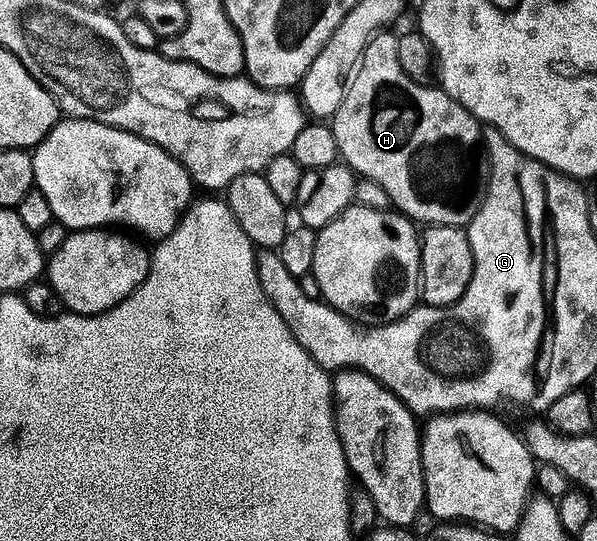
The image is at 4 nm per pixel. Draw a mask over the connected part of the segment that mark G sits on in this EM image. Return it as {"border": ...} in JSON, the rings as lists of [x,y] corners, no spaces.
{"border":[[[485,129],[482,134],[482,142],[484,146],[496,144],[496,156],[488,160],[489,167],[492,167],[490,178],[487,181],[488,197],[485,198],[484,204],[478,210],[476,219],[470,225],[471,231],[468,232],[470,246],[476,255],[474,278],[470,280],[470,290],[466,290],[466,294],[462,294],[462,298],[458,302],[454,302],[454,306],[449,308],[417,306],[413,312],[406,314],[400,320],[393,320],[380,326],[384,328],[355,328],[352,325],[355,323],[349,317],[342,315],[338,310],[334,310],[332,305],[324,303],[323,299],[317,298],[315,295],[312,297],[303,288],[302,285],[304,284],[290,274],[290,271],[286,270],[286,265],[282,262],[279,251],[261,251],[256,261],[262,286],[272,300],[272,305],[279,312],[282,312],[282,322],[286,322],[286,326],[290,330],[290,334],[294,334],[298,346],[302,346],[302,350],[306,350],[306,354],[310,354],[310,358],[314,358],[314,362],[319,368],[324,369],[329,374],[349,370],[365,372],[367,376],[374,378],[382,386],[389,388],[417,418],[431,418],[449,412],[468,412],[472,409],[500,410],[498,408],[502,407],[503,404],[517,404],[518,407],[525,408],[529,413],[536,414],[536,400],[540,400],[540,392],[544,392],[544,376],[548,376],[548,372],[544,372],[543,366],[538,361],[550,322],[550,304],[546,299],[546,292],[544,296],[544,232],[546,236],[546,221],[549,219],[546,190],[554,183],[554,180],[551,175],[548,175],[548,170],[543,164],[538,163],[528,155],[522,154],[513,144],[509,143],[500,131]]]}

